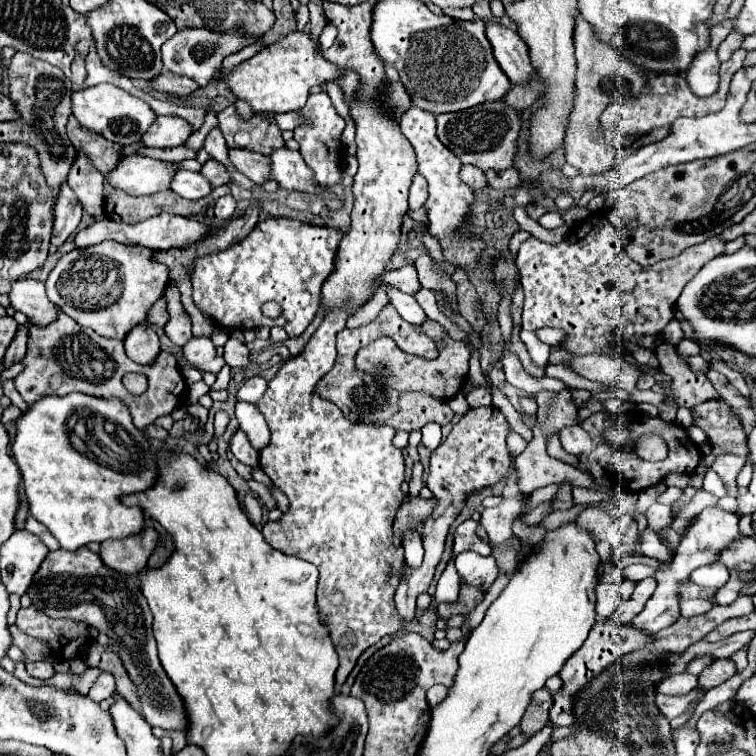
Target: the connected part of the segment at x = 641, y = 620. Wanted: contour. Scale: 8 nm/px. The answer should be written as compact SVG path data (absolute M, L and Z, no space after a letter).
M712 506L712 508L704 508L692 522L690 526L686 526L682 530L682 540L680 540L680 546L672 558L670 564L664 564L664 566L658 566L656 568L656 582L658 582L658 588L656 592L652 594L652 598L646 602L644 610L632 620L634 626L640 626L640 630L652 630L652 632L660 632L662 628L668 628L672 626L674 622L678 622L676 618L680 618L680 596L678 596L678 586L684 584L690 576L690 572L698 566L704 566L704 564L712 564L716 560L716 554L720 548L728 546L728 542L732 542L732 538L738 538L740 536L740 530L738 530L738 516L734 512L726 512L718 506Z

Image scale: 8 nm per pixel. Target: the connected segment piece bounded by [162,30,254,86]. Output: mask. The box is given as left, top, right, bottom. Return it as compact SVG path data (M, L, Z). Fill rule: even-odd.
M182 30L176 32L172 36L172 40L168 40L162 46L162 62L164 68L178 74L178 76L188 76L192 78L196 84L206 86L214 72L222 66L222 60L228 54L234 54L238 50L242 50L244 46L252 44L254 40L246 40L242 34L238 32L228 32L228 34L216 34L216 32L208 32L208 30Z

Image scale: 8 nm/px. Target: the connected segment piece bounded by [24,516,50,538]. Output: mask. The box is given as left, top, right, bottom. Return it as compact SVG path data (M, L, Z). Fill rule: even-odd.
M28 516L28 518L26 518L26 522L24 522L24 528L26 528L28 532L36 534L38 538L42 538L42 534L44 534L44 536L46 536L46 534L50 534L50 532L48 532L48 528L46 528L44 524L40 524L40 522L38 522L36 518L32 518L32 516ZM38 530L40 530L40 532L38 532Z

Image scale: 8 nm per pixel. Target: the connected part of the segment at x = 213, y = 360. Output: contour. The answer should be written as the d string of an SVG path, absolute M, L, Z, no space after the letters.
M190 338L184 346L182 346L182 356L190 362L190 366L204 370L204 372L212 372L218 374L220 368L224 366L224 358L220 358L216 354L216 348L212 344L210 338Z

